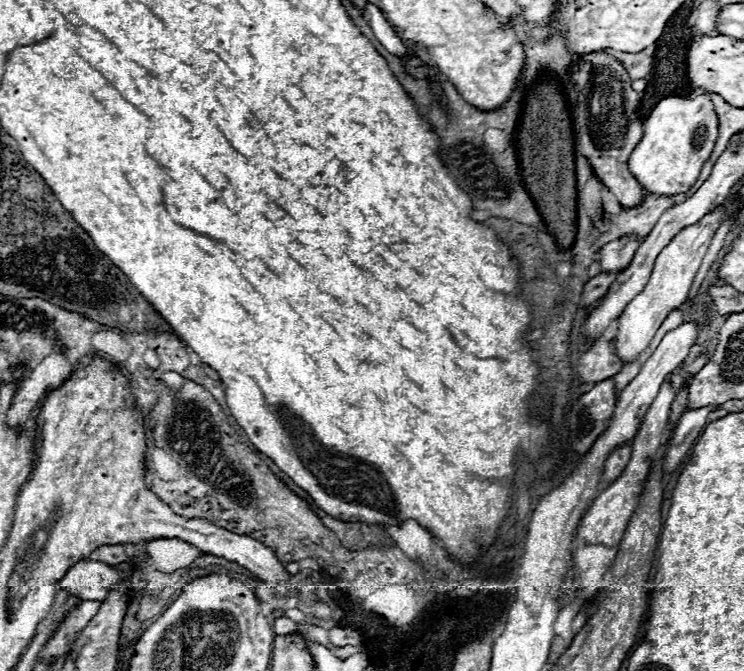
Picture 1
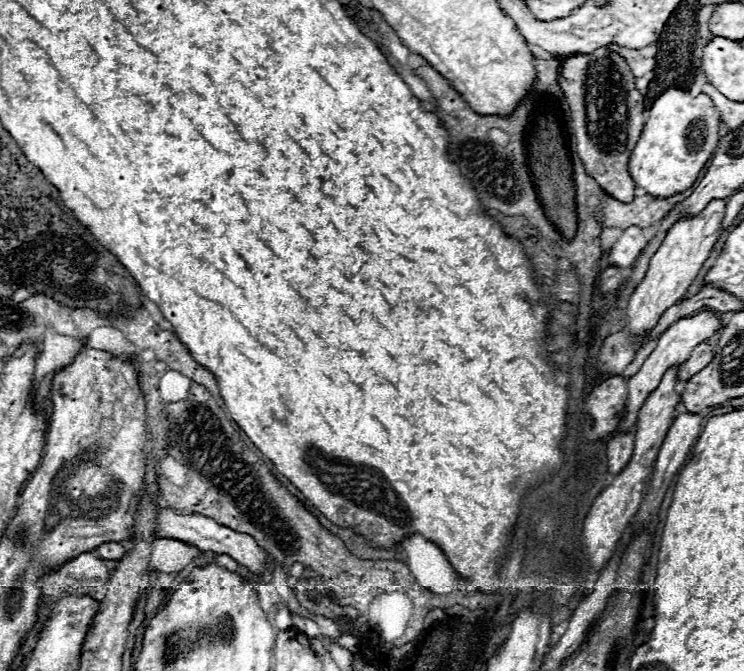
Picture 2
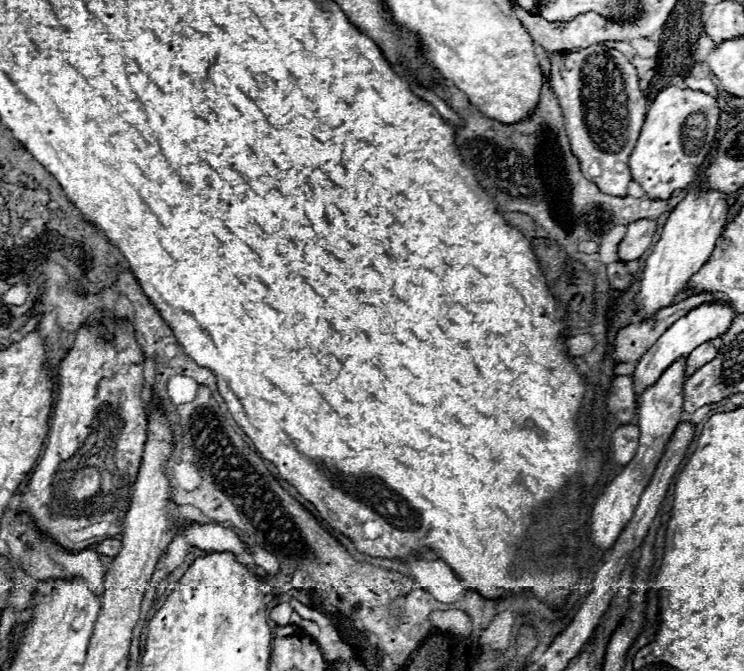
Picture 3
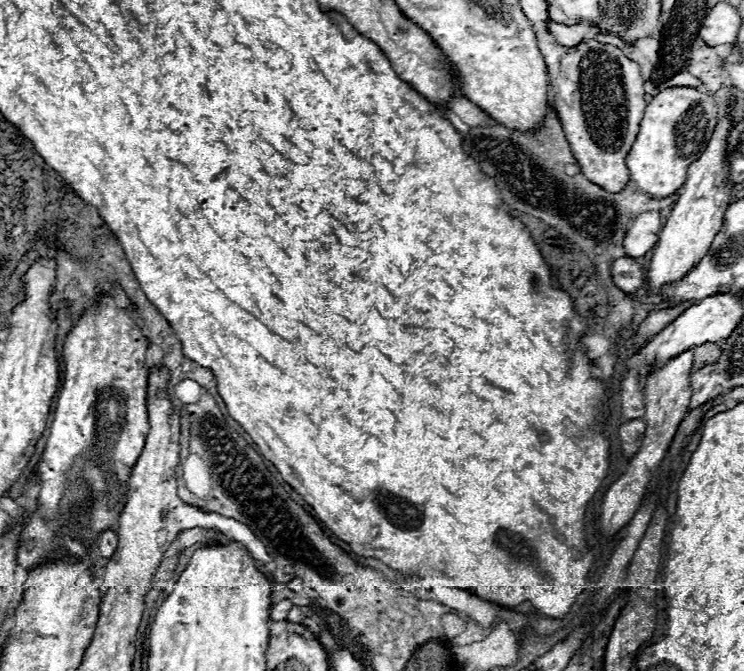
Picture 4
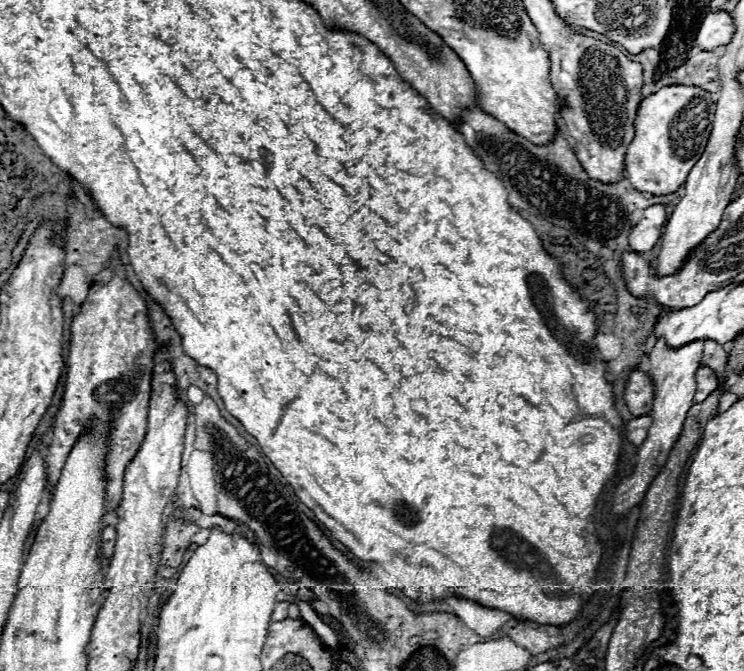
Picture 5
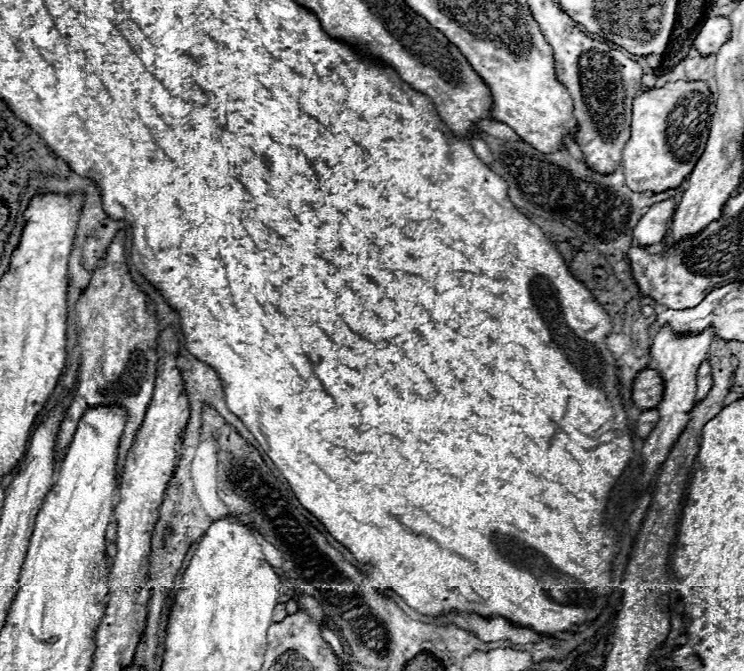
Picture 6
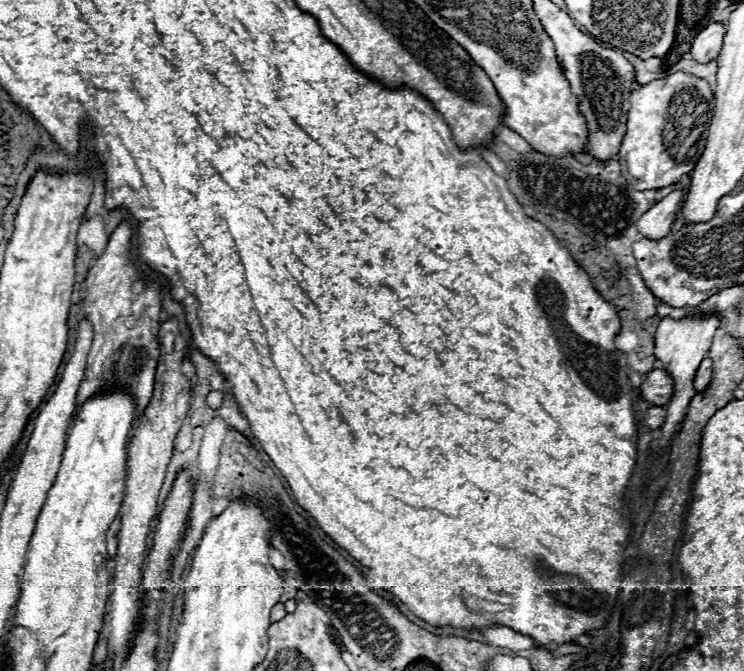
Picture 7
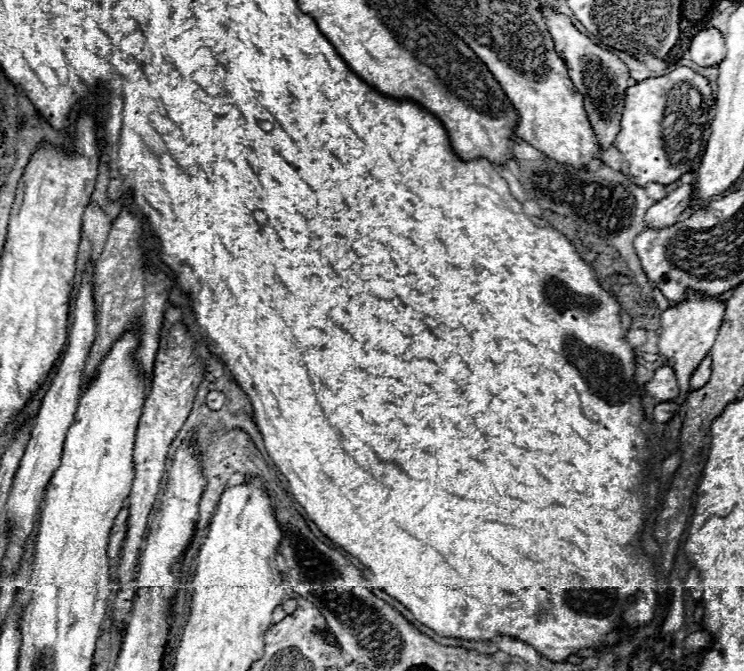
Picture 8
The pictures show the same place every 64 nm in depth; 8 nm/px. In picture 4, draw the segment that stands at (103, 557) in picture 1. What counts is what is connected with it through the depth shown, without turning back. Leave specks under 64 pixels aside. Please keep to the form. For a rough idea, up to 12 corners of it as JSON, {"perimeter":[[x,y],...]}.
{"perimeter":[[112,530],[98,538],[98,550],[104,558],[116,552],[118,536]]}

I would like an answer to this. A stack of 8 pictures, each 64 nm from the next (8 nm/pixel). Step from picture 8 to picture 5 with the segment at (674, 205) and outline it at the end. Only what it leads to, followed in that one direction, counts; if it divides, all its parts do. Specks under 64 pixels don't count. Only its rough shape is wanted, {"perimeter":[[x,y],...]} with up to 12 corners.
{"perimeter":[[666,206],[646,208],[628,234],[628,250],[652,250],[666,224]]}

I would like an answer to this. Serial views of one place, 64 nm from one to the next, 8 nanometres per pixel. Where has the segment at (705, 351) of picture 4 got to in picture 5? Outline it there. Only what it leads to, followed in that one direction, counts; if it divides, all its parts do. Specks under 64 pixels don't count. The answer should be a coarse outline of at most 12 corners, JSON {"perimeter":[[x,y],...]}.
{"perimeter":[[706,340],[700,366],[722,374],[726,354],[722,344]]}

